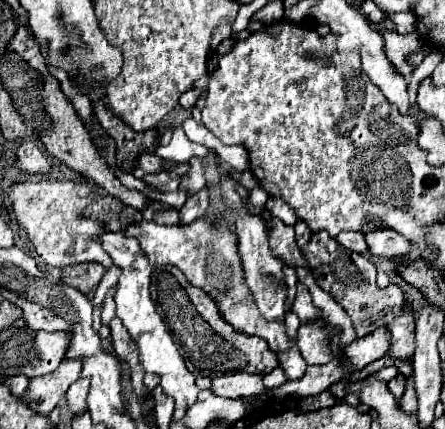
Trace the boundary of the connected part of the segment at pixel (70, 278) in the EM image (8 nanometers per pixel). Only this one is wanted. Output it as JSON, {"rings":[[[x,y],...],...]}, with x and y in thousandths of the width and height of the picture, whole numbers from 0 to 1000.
{"rings":[[[187,611],[187,615],[160,615],[137,625],[137,657],[191,681],[200,667],[218,667],[231,643],[231,620],[218,611]]]}

